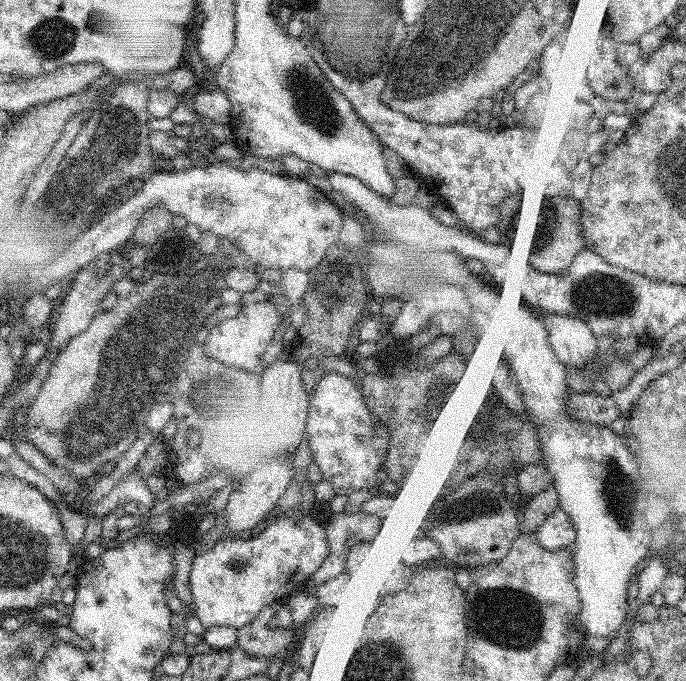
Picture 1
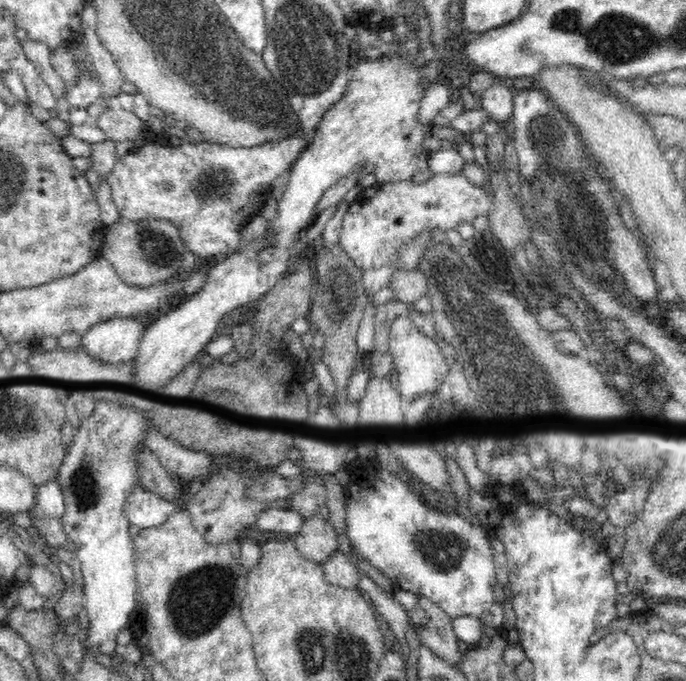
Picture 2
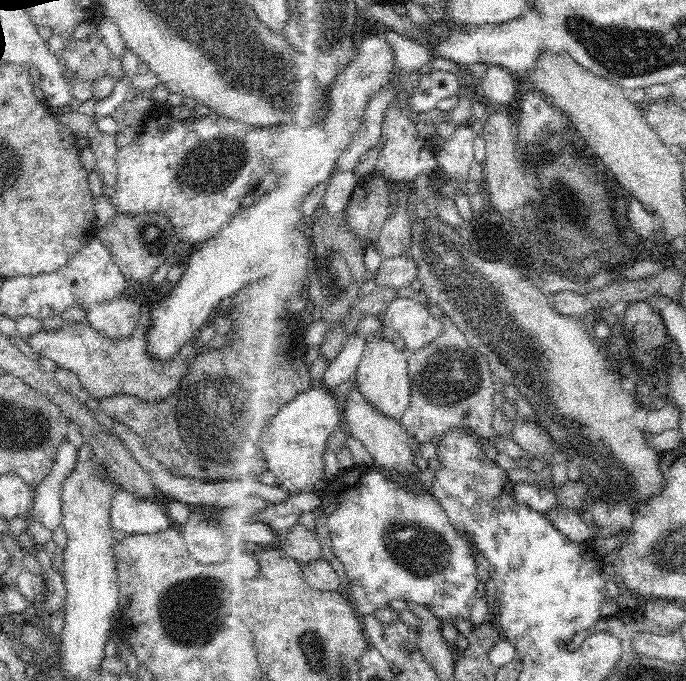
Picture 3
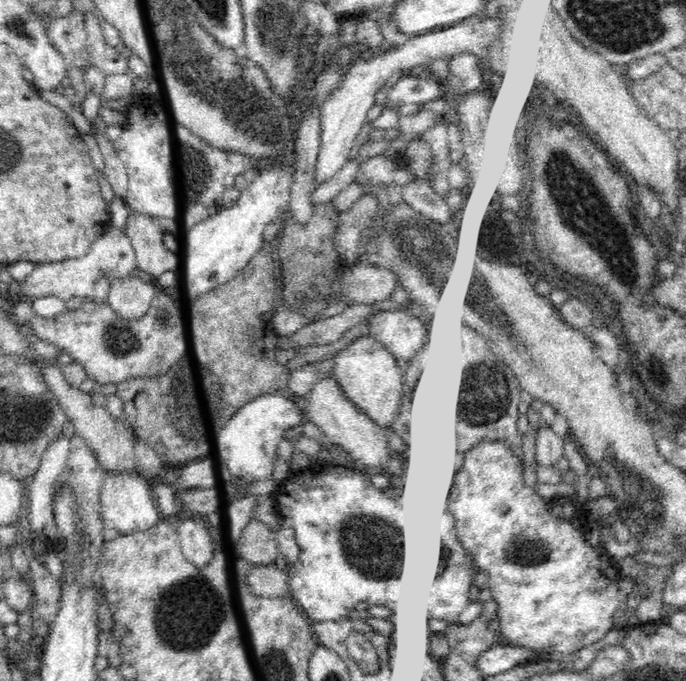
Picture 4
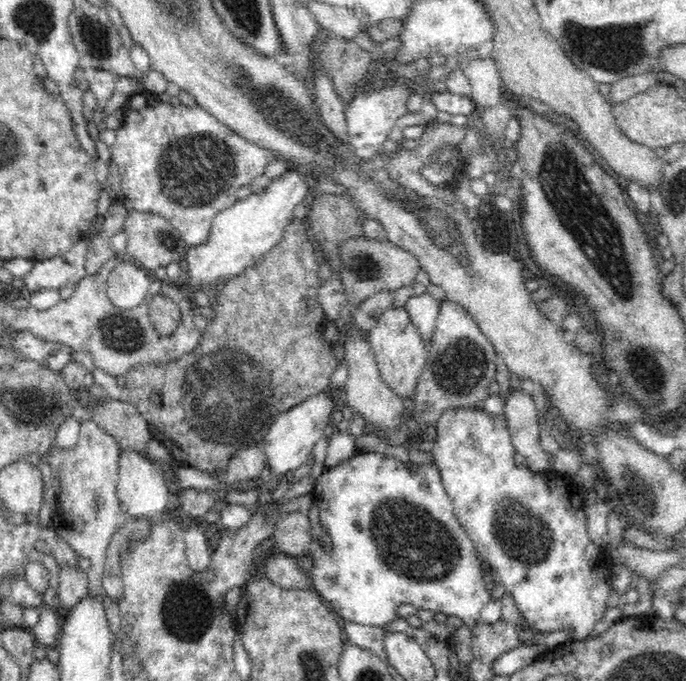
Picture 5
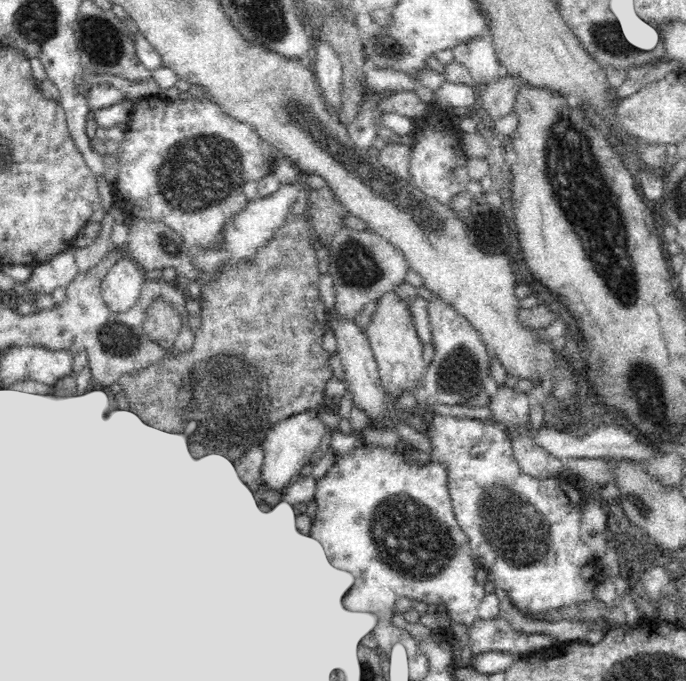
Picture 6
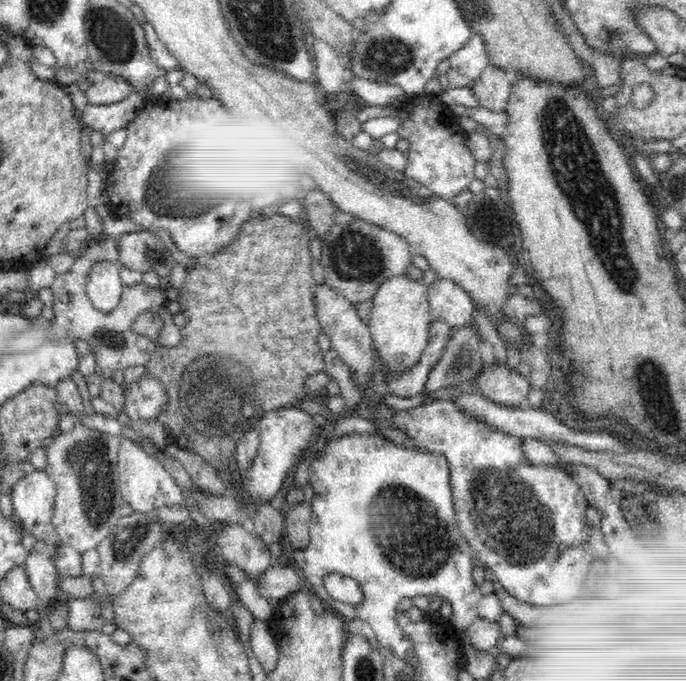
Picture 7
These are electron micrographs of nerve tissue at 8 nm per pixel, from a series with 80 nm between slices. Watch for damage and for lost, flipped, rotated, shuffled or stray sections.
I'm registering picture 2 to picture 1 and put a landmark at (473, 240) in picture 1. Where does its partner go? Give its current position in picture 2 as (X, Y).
(211, 261)

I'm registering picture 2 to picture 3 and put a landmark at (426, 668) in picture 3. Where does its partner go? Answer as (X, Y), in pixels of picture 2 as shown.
(443, 666)

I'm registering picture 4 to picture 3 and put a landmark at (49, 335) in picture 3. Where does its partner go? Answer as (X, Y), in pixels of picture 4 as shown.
(66, 326)

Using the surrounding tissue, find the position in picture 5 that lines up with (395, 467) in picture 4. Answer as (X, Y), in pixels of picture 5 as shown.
(420, 453)

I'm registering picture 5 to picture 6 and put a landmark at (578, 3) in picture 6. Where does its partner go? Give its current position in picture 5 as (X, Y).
(564, 11)

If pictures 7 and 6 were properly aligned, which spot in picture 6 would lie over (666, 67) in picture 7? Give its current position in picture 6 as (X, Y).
(672, 70)

